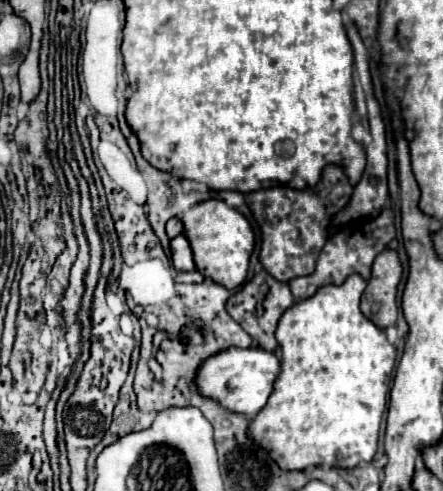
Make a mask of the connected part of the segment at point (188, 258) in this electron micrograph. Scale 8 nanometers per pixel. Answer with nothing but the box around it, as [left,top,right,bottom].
[171,234,195,272]

